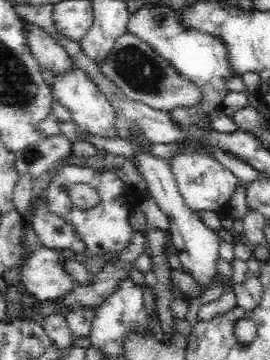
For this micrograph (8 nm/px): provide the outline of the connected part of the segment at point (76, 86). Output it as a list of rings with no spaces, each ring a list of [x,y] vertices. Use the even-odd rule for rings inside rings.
[[[73,62],[70,68],[62,70],[60,74],[54,74],[54,81],[50,84],[52,100],[67,108],[71,119],[76,122],[80,130],[100,138],[114,138],[116,136],[115,109],[112,108],[106,95],[97,88],[98,85],[94,84],[92,79],[88,78],[88,75]]]

